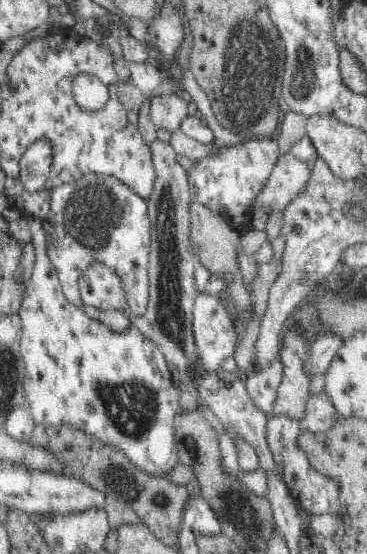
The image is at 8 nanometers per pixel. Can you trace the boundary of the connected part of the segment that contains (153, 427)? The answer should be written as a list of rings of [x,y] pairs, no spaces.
[[[25,217],[30,224],[35,263],[26,282],[22,306],[16,314],[22,321],[19,345],[26,372],[22,405],[30,411],[36,424],[46,428],[66,425],[82,429],[84,434],[92,435],[100,443],[122,451],[144,474],[164,476],[179,461],[173,426],[179,397],[172,384],[165,354],[136,325],[128,323],[126,332],[113,330],[88,317],[81,307],[70,304],[62,292],[58,273],[46,254],[44,223],[34,220],[34,217]]]

